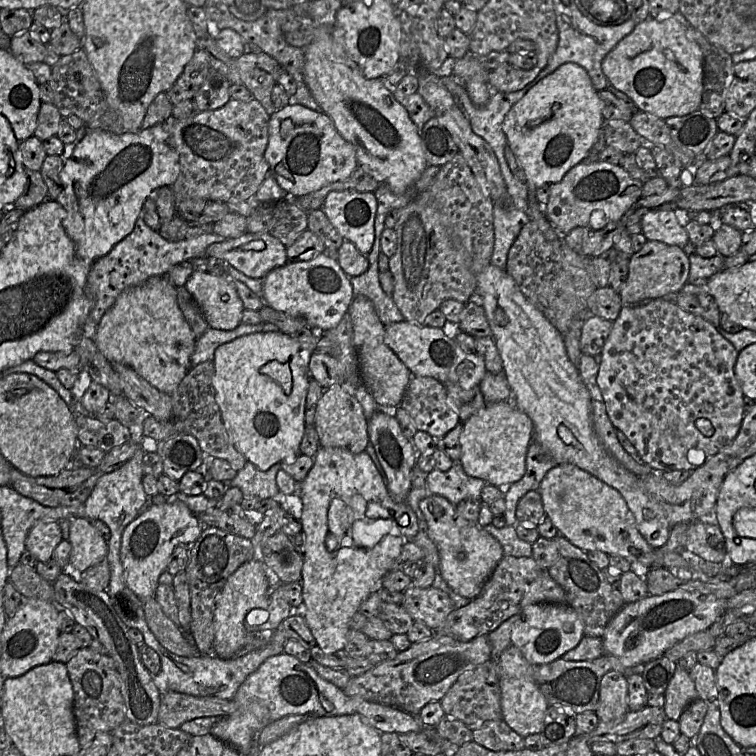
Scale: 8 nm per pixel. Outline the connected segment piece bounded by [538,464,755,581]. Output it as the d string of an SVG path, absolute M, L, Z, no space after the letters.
M557 464L555 467L550 469L546 473L545 477L543 478L540 488L538 490L542 497L543 507L544 507L546 516L552 521L553 525L557 528L559 535L564 536L572 544L574 544L575 546L581 548L582 550L584 550L586 552L590 551L590 550L602 551L608 555L617 555L617 556L621 556L621 557L627 559L632 564L632 571L634 571L641 577L646 577L646 574L648 573L650 568L657 568L657 567L663 567L663 568L666 568L669 570L687 569L687 570L691 570L693 572L700 572L700 573L706 574L708 576L714 576L714 578L726 578L727 581L729 581L730 578L732 578L736 575L739 575L741 573L748 572L748 571L755 571L755 570L744 570L744 568L737 568L735 566L730 567L733 563L728 562L726 560L726 557L725 557L725 560L722 562L709 562L709 561L703 560L702 558L700 558L696 555L689 554L685 550L677 550L675 552L666 553L663 550L660 550L659 548L655 549L655 548L651 547L647 543L647 541L644 539L644 537L640 534L639 530L637 529L635 517L634 517L633 513L630 511L630 509L628 508L628 505L627 505L626 501L624 500L624 498L622 497L622 495L613 487L607 485L603 481L599 480L597 477L591 475L590 473L588 473L587 471L585 471L583 469L580 469L579 467L575 466L574 464Z

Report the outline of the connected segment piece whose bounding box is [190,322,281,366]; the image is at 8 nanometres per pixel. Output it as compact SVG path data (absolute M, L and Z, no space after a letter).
M241 323L233 330L208 328L196 340L193 354L190 358L191 366L197 365L205 361L212 361L215 350L218 346L232 341L233 339L261 331L281 331L272 323L245 324Z

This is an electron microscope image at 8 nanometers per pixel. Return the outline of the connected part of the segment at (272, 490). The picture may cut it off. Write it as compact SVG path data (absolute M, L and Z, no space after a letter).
M247 461L243 468L236 472L233 480L226 484L228 484L227 487L239 488L244 498L279 500L282 494L276 484L276 475L279 470L281 470L281 463L274 464L268 470L262 471Z

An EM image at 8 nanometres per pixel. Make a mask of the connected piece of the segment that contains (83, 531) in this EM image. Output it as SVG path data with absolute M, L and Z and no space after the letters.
M71 519L68 540L72 549L69 564L73 573L79 573L106 558L107 544L89 519Z

